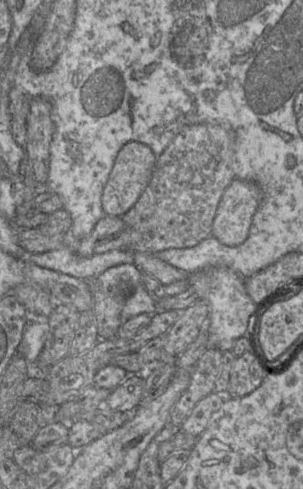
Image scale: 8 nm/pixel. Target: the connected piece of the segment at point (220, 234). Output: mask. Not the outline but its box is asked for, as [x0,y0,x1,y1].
[212,178,263,246]

